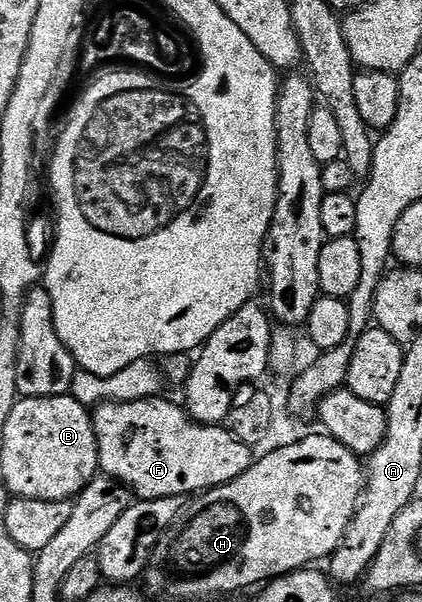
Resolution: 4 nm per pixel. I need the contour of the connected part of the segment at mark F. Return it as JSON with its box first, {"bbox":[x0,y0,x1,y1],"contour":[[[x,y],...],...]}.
{"bbox":[92,396,255,499],"contour":[[[165,396],[138,402],[102,402],[92,411],[97,437],[97,464],[102,475],[114,478],[133,491],[138,499],[196,496],[235,480],[255,461],[254,451],[240,442],[224,425],[205,426],[194,422],[184,405],[168,402]]]}

